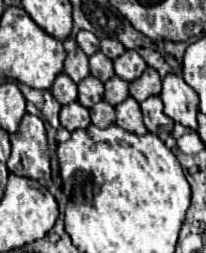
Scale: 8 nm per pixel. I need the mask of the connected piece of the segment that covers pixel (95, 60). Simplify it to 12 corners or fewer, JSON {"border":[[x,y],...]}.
{"border":[[102,52],[90,58],[90,74],[100,82],[114,76],[114,64]]}

